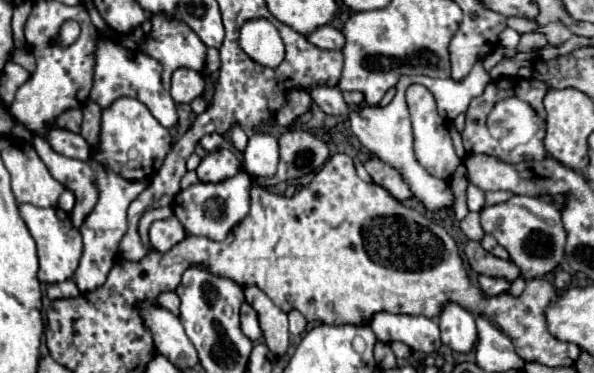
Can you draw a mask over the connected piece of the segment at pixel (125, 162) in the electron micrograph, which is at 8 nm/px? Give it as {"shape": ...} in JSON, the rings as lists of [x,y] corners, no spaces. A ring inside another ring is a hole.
{"shape":[[[118,98],[102,112],[100,142],[94,148],[94,158],[112,168],[126,180],[148,180],[162,166],[168,150],[172,148],[170,130],[164,128],[150,110],[136,98]]]}

